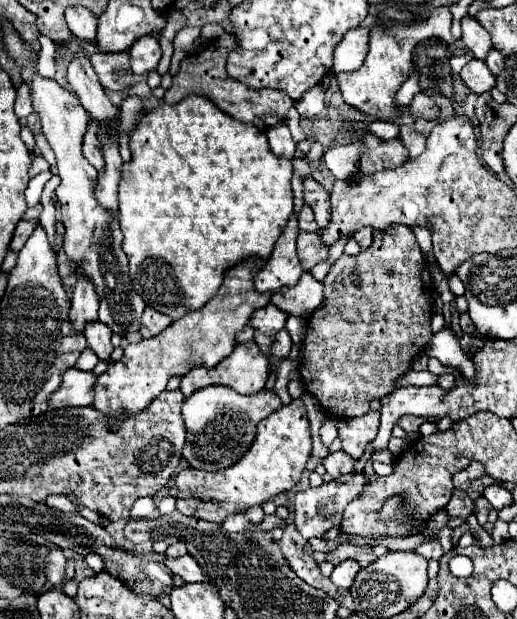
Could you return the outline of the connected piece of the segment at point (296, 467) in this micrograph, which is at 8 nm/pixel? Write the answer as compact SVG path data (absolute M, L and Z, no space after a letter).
M293 400L281 406L269 418L261 420L257 426L257 438L247 450L247 454L233 466L219 472L205 472L195 468L185 468L175 476L175 486L179 488L177 510L185 516L199 520L223 524L231 514L241 514L251 506L261 506L281 492L289 492L299 480L311 456L311 432L301 400Z

